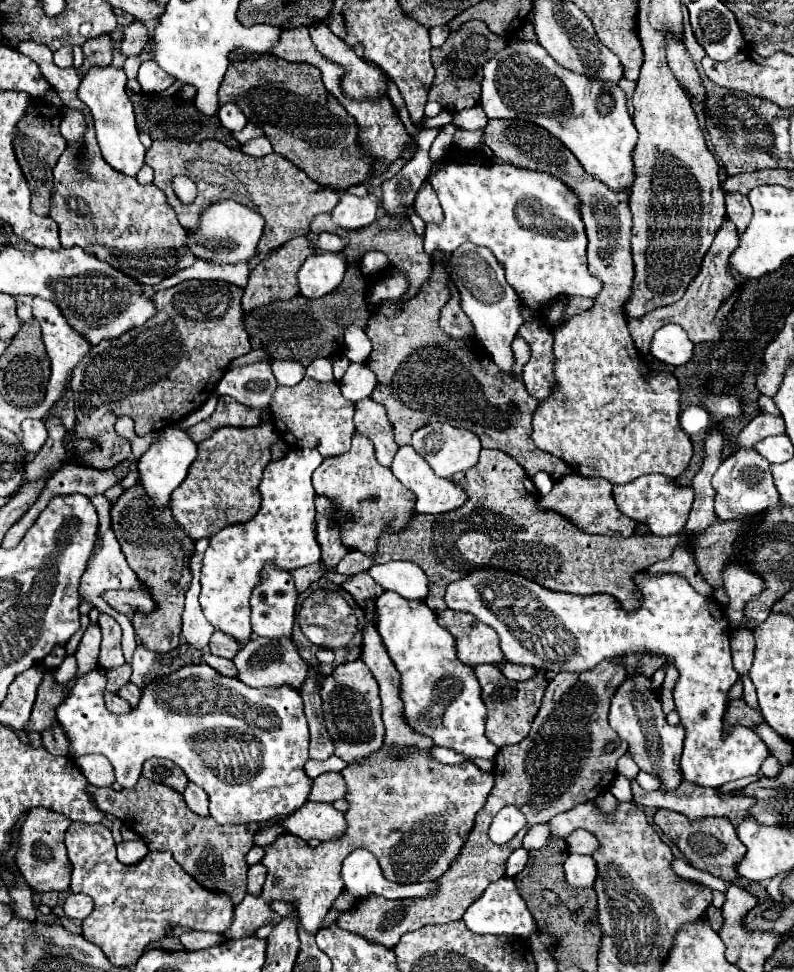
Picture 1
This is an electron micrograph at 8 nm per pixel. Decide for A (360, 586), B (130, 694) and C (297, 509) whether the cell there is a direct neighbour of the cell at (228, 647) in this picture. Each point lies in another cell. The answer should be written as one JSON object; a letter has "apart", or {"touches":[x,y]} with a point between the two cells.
{"A":"apart","B":"apart","C":{"touches":[230,636]}}

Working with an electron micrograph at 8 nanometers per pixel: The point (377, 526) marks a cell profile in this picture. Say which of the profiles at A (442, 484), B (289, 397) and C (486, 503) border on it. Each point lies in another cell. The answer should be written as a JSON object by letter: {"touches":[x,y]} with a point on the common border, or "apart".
{"A":{"touches":[406,487]},"B":{"touches":[344,452]},"C":{"touches":[379,539]}}

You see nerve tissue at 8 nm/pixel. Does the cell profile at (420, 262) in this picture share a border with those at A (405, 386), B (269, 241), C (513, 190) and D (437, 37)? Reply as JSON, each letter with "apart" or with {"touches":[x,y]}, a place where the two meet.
{"A":{"touches":[421,285]},"B":{"touches":[313,218]},"C":{"touches":[425,251]},"D":"apart"}

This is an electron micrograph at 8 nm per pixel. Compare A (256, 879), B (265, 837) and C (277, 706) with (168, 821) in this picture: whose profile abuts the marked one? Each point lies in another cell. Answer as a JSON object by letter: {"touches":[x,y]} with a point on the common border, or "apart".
{"A":{"touches":[246,879]},"B":{"touches":[256,834]},"C":{"touches":[234,823]}}

